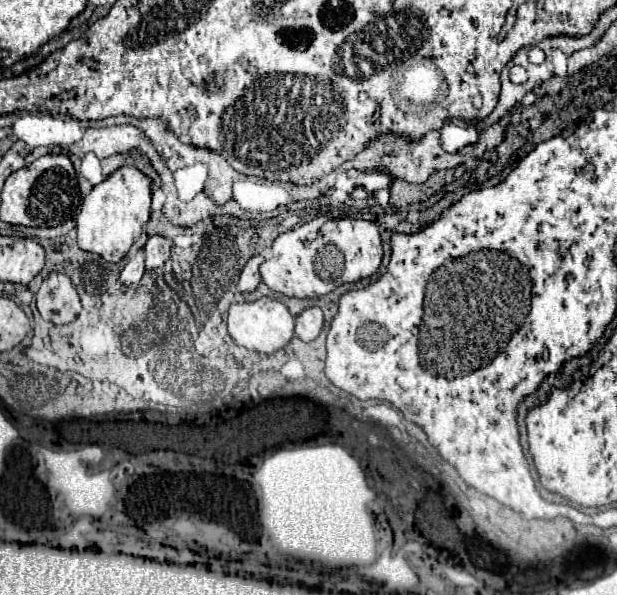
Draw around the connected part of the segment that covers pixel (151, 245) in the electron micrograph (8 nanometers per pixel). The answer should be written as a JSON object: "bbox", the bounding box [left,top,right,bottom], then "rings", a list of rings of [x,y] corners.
{"bbox":[145,236,171,270],"rings":[[[151,236],[145,244],[145,268],[155,270],[161,268],[169,260],[171,240],[163,236]]]}

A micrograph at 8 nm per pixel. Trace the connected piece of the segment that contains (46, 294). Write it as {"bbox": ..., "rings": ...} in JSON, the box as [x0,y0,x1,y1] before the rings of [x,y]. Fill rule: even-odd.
{"bbox":[35,272,81,326],"rings":[[[51,272],[43,280],[35,298],[37,298],[37,310],[43,316],[43,320],[53,322],[57,326],[73,322],[81,312],[77,290],[73,288],[69,276],[59,272]]]}

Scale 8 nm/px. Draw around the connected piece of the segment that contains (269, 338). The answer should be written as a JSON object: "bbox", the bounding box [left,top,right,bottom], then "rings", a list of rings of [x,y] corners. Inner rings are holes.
{"bbox":[229,298,295,354],"rings":[[[259,298],[255,302],[243,302],[235,304],[229,310],[229,336],[235,340],[235,344],[259,352],[259,354],[273,354],[281,350],[283,346],[289,344],[293,338],[293,328],[295,328],[295,318],[289,314],[285,304],[273,298]]]}

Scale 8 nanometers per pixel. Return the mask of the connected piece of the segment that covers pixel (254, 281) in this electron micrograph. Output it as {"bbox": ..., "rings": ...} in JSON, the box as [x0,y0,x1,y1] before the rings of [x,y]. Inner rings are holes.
{"bbox":[239,256,263,294],"rings":[[[253,256],[247,264],[245,264],[245,268],[243,268],[243,272],[241,272],[241,278],[239,278],[239,292],[241,294],[247,294],[247,292],[253,292],[259,284],[261,284],[261,276],[259,276],[259,266],[263,264],[263,256]]]}

